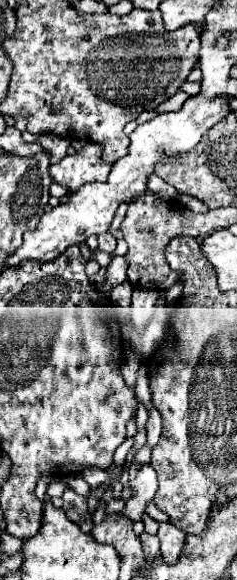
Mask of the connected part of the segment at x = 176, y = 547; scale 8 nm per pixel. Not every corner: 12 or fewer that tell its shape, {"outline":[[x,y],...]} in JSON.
{"outline":[[159,523],[163,561],[175,564],[185,533],[171,523]]}

